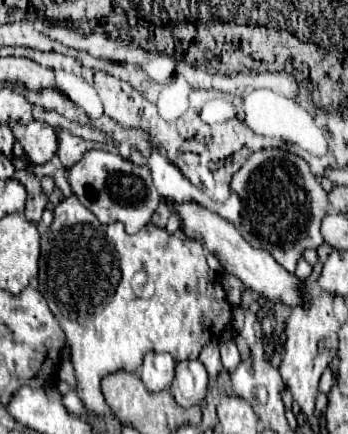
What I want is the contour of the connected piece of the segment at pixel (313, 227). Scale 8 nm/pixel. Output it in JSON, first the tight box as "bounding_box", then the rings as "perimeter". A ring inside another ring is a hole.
{"bounding_box":[231,148,327,272],"perimeter":[[[271,148],[271,150],[259,150],[255,154],[249,156],[247,164],[233,176],[231,180],[231,190],[239,194],[241,202],[243,202],[243,222],[241,228],[251,232],[263,246],[263,250],[267,250],[287,272],[293,272],[297,266],[297,260],[301,256],[301,252],[305,248],[313,248],[317,250],[323,244],[323,236],[319,232],[319,224],[327,214],[327,192],[321,188],[319,180],[309,172],[309,166],[303,158],[279,150],[279,148]]]}

